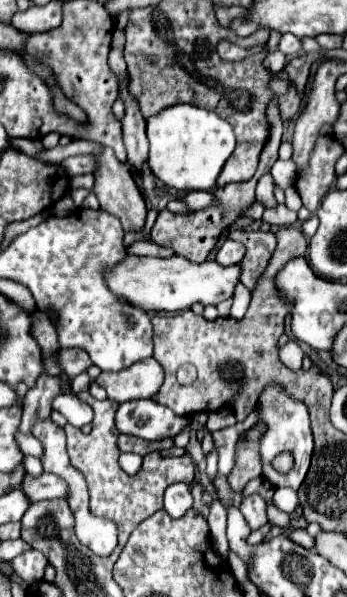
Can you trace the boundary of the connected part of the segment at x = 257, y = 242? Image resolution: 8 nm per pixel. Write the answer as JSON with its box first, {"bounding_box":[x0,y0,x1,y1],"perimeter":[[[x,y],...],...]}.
{"bounding_box":[228,229,276,291],"perimeter":[[[236,229],[228,237],[244,243],[246,255],[242,259],[242,283],[252,291],[258,277],[266,271],[270,257],[276,251],[276,235],[270,231],[242,231]]]}

